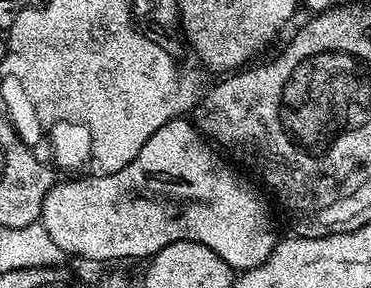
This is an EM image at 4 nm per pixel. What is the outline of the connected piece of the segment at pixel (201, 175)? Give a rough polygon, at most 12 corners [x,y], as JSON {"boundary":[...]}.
{"boundary":[[192,120],[127,167],[58,180],[39,223],[62,254],[211,247],[234,271],[279,234]]}

